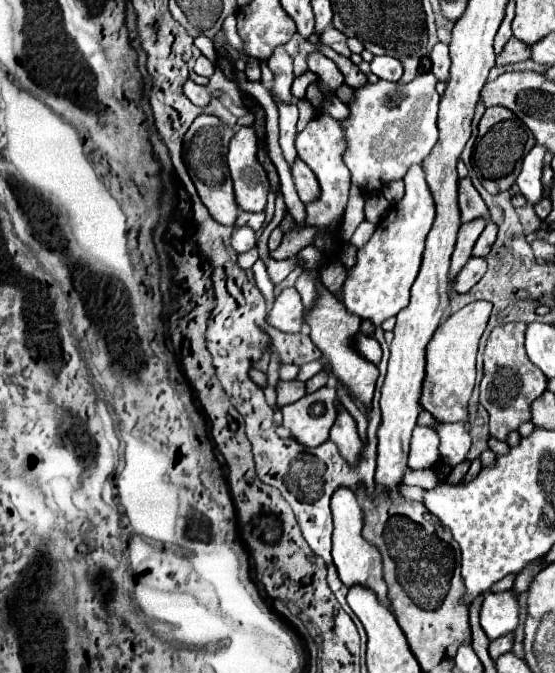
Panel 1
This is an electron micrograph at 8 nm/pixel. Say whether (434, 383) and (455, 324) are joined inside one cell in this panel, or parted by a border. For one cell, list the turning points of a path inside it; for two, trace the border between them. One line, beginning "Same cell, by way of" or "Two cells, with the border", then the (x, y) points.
Same cell, by way of (444, 376)

